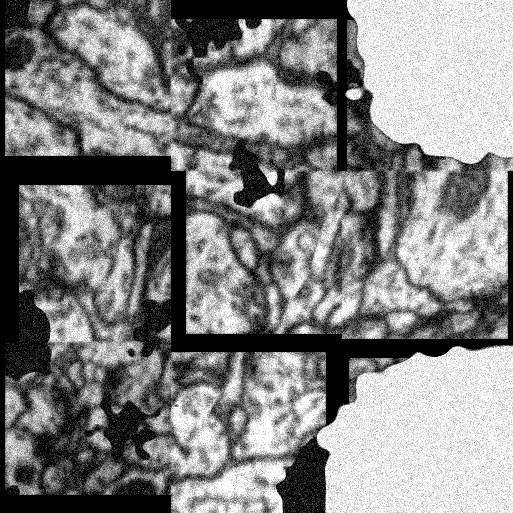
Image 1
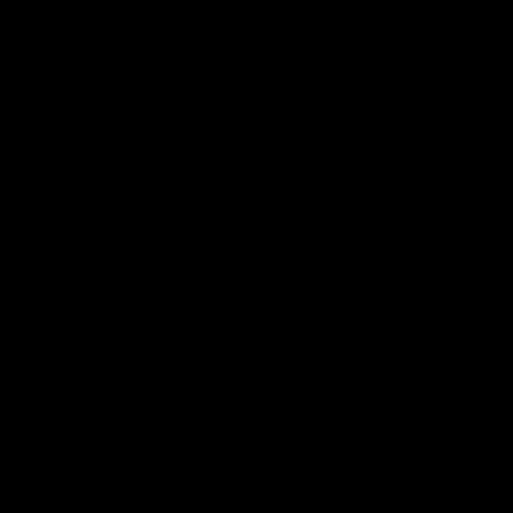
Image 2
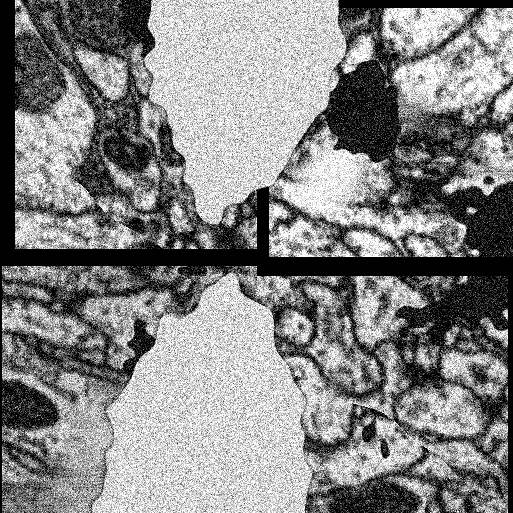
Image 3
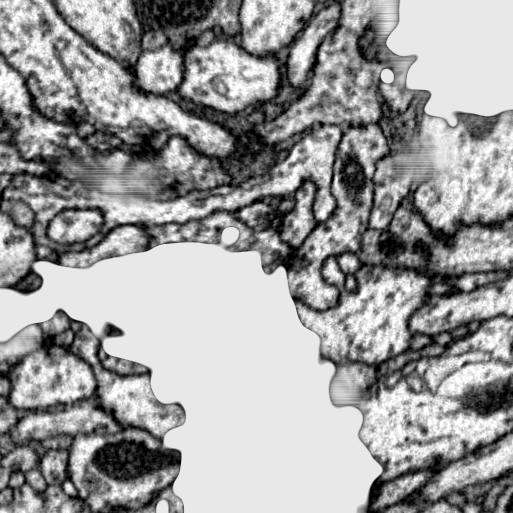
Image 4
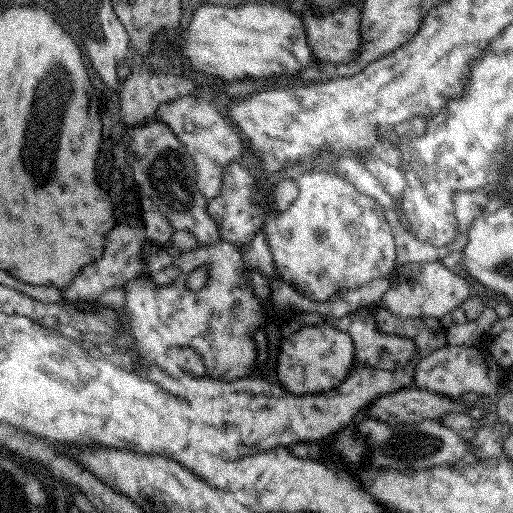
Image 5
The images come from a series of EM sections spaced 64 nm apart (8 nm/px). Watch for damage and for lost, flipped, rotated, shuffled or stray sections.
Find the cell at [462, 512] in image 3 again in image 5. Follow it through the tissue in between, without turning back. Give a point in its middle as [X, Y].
[488, 443]

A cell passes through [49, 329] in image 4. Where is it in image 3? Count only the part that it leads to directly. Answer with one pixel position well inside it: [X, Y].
[427, 357]

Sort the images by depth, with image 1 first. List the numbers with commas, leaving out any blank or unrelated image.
1, 5, 4, 3

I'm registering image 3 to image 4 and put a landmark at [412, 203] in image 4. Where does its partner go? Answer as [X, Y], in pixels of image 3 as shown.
[113, 189]

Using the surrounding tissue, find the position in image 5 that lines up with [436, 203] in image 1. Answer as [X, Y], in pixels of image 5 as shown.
[68, 180]

